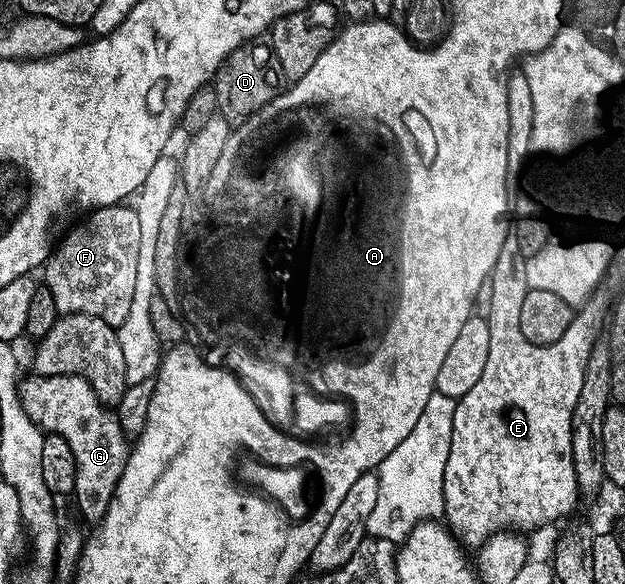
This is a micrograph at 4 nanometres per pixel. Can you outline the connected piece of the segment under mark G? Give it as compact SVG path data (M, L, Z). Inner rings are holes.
M61 373L59 377L30 375L20 385L24 411L33 419L43 434L55 433L68 439L68 447L76 455L76 483L73 500L78 500L78 509L90 520L101 521L112 503L116 483L130 458L131 446L126 445L126 433L113 413L98 398L96 391L82 377Z

